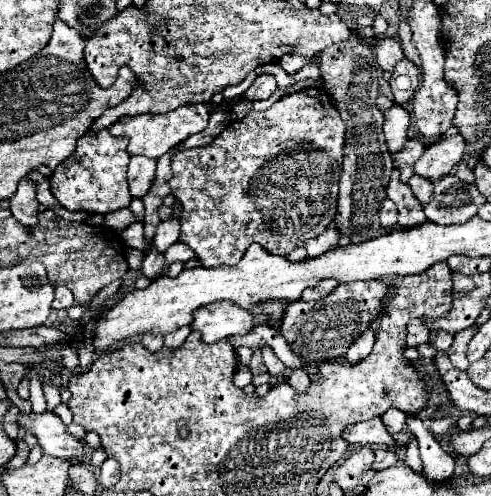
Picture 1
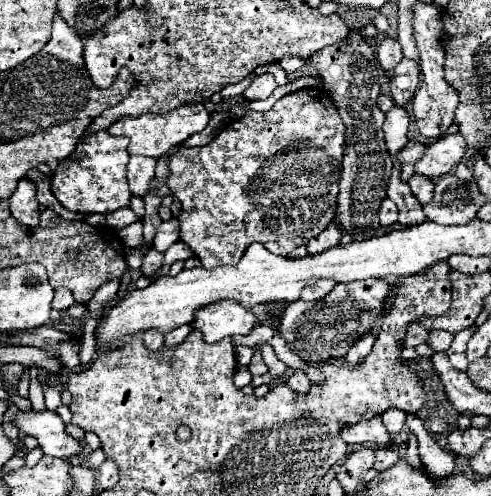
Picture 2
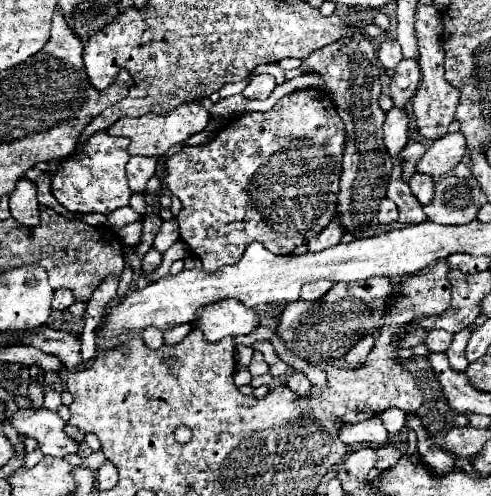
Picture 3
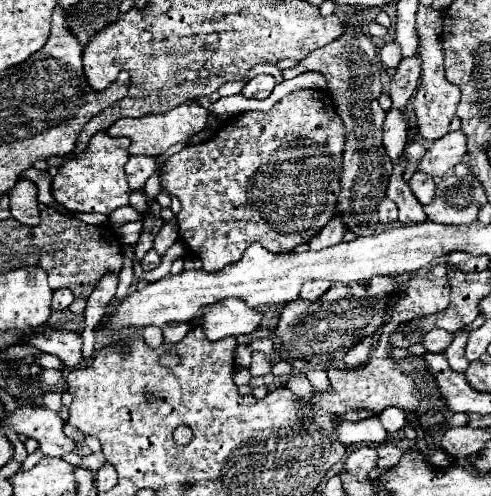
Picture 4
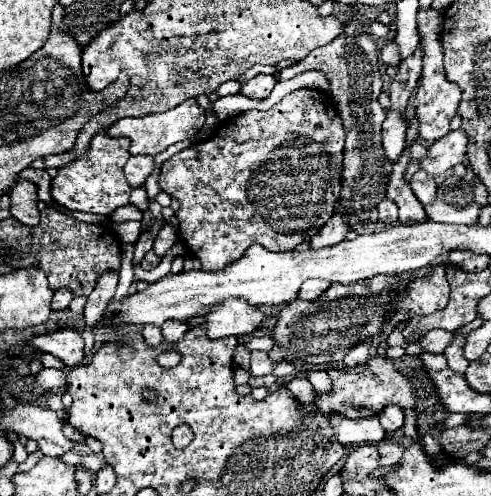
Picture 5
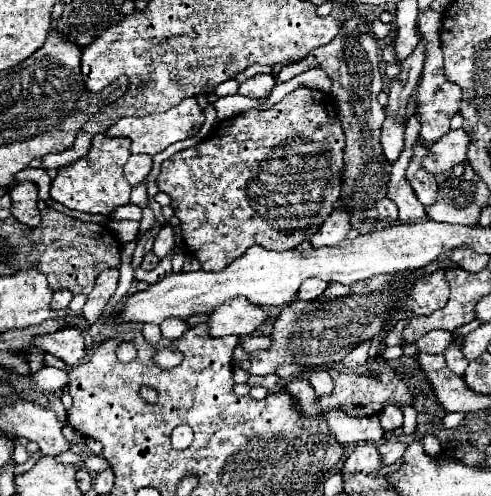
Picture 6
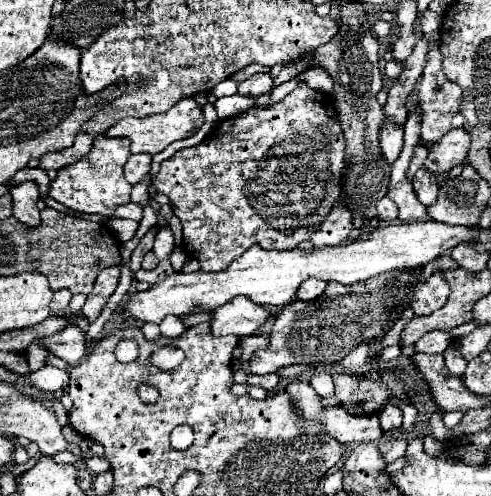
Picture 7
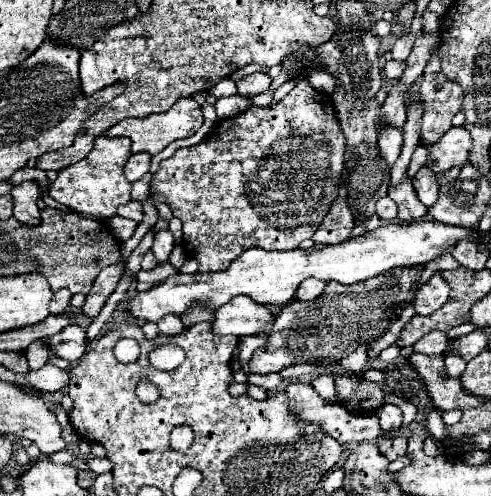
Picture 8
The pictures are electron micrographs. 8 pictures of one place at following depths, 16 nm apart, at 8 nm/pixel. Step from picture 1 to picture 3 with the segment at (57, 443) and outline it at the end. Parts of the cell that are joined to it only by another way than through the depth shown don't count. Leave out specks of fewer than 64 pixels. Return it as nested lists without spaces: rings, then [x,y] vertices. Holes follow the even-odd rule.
[[[18,408],[8,424],[12,424],[20,436],[36,438],[40,450],[48,456],[62,458],[78,452],[78,442],[64,434],[64,420],[58,416],[58,412],[48,408]]]

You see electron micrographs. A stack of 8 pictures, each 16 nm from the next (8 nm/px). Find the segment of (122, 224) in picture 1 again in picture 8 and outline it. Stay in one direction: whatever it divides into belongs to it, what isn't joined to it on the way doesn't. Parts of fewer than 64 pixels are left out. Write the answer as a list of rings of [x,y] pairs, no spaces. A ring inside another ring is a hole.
[[[130,201],[128,206],[120,206],[120,208],[116,210],[116,214],[118,214],[118,216],[124,216],[124,218],[130,218],[130,220],[136,220],[136,222],[142,222],[142,218],[144,218],[144,208],[140,202]]]

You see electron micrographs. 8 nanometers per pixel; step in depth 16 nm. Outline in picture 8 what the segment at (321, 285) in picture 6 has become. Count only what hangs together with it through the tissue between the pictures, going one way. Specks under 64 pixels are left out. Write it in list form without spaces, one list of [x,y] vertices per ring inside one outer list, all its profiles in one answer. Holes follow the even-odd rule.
[[[308,278],[308,280],[304,280],[304,282],[298,286],[298,290],[296,290],[296,300],[302,300],[302,302],[314,300],[314,298],[318,298],[318,296],[322,294],[322,290],[324,290],[324,282],[322,282],[322,280]]]

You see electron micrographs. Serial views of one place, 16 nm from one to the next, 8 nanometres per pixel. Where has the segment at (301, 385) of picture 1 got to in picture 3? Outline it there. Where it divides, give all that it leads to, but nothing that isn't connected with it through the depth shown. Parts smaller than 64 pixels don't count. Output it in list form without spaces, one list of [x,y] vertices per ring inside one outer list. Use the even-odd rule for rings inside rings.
[[[302,372],[292,374],[286,386],[288,386],[294,394],[298,394],[298,396],[302,396],[302,398],[308,398],[308,396],[310,396],[310,390],[312,390],[312,384],[308,382],[308,378],[306,378]]]

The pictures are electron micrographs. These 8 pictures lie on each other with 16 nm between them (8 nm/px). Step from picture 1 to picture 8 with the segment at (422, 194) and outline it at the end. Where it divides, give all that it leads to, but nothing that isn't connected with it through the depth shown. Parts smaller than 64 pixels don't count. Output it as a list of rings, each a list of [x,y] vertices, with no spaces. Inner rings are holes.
[[[422,166],[416,172],[416,176],[412,178],[412,182],[414,182],[414,190],[416,190],[420,202],[430,208],[436,202],[436,196],[438,196],[438,178],[436,178],[436,174],[428,166]]]

